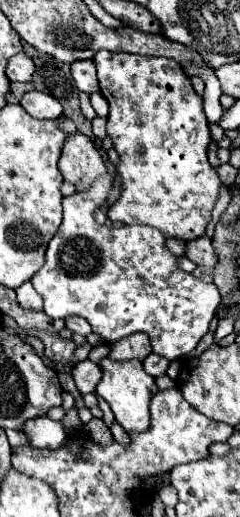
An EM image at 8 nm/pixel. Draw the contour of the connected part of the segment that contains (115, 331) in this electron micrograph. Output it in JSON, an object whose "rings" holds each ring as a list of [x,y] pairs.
{"rings":[[[109,168],[107,174],[99,176],[87,190],[63,200],[63,222],[59,232],[49,242],[45,262],[31,278],[31,284],[43,296],[45,314],[49,314],[53,320],[83,316],[91,324],[93,332],[105,342],[109,342],[109,336],[125,338],[135,332],[145,332],[155,354],[169,360],[179,360],[193,352],[199,340],[209,332],[209,322],[213,320],[213,312],[221,302],[219,290],[177,266],[177,256],[167,248],[167,236],[161,230],[153,226],[107,228],[95,220],[97,208],[103,206],[113,188],[113,174],[115,170]]]}

